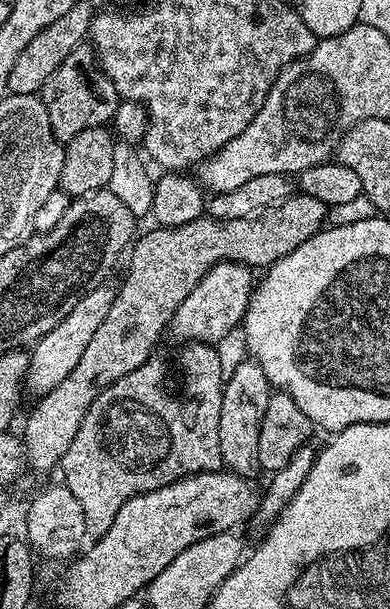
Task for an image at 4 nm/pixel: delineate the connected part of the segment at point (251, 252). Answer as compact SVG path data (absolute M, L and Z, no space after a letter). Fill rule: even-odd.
M296 192L286 197L280 205L264 209L254 217L217 219L204 215L181 227L151 227L148 233L140 232L130 246L129 256L126 258L127 274L115 289L115 298L109 307L109 315L105 315L101 327L97 327L93 339L89 339L89 347L85 347L77 367L73 367L73 371L69 371L69 376L62 383L57 383L53 391L34 402L36 405L32 407L31 414L23 425L23 433L21 432L26 464L30 468L32 465L39 473L47 473L54 465L56 468L62 462L65 451L69 451L69 443L73 443L73 435L77 435L81 419L85 419L85 411L93 403L93 399L97 399L97 395L101 395L101 391L105 391L117 379L129 375L129 371L137 371L137 367L141 367L152 357L154 349L151 348L158 343L163 332L168 332L171 316L177 311L177 307L185 303L189 291L193 291L193 287L197 287L197 283L205 279L205 275L213 266L222 261L236 261L248 267L269 267L274 261L281 260L297 247L301 247L305 239L324 228L328 213L328 206L323 205L321 199L313 199L309 195Z

